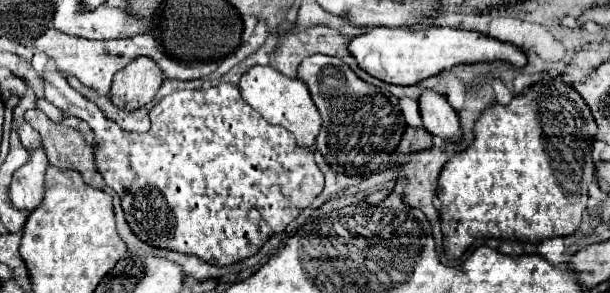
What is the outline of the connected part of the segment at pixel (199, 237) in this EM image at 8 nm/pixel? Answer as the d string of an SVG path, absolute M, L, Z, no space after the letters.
M47 70L45 72L45 98L55 104L59 110L69 112L81 120L85 120L93 134L95 134L95 162L97 162L97 170L101 172L105 184L109 188L113 188L117 192L117 196L121 198L121 208L125 212L125 220L129 224L129 228L149 246L155 248L163 248L163 250L175 250L181 254L189 254L189 256L197 256L207 264L217 264L217 266L225 266L225 264L233 264L233 262L241 262L253 254L257 254L257 250L275 234L283 232L285 226L297 218L301 214L301 210L305 210L323 190L323 174L319 170L319 166L315 164L313 158L313 150L305 150L301 146L297 146L293 142L293 134L289 134L285 128L273 126L267 120L263 120L239 94L239 88L235 84L229 82L221 82L213 88L207 90L181 90L181 92L171 92L169 96L165 96L153 110L151 110L151 130L145 134L137 134L137 132L127 132L123 130L119 124L115 124L113 120L109 120L91 100L87 100L83 94L79 94L77 90L73 90L67 80L57 72L57 70Z

